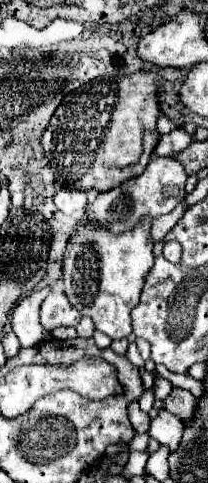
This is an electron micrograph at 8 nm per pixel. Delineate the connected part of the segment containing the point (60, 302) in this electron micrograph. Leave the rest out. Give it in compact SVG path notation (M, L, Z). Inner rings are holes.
M53 288L49 296L41 302L41 324L45 330L53 330L59 326L77 326L79 312L69 304L65 292Z

